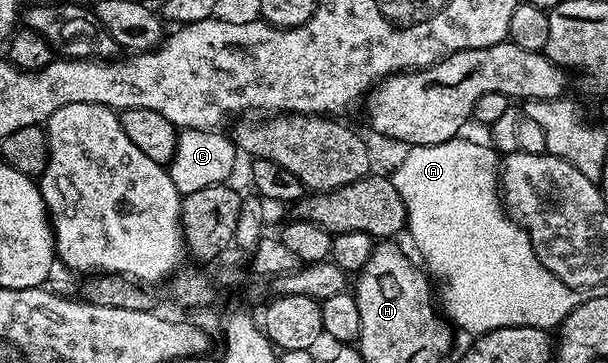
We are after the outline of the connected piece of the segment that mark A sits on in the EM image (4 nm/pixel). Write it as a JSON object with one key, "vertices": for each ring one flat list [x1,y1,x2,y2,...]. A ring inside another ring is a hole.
{"vertices":[[457,136,442,144,411,147,402,164,399,164,397,170,390,175,394,188,398,188,398,196,402,196,402,204,406,204,406,212,408,213,406,234,412,237,412,242,416,245,417,252,424,257,424,262,422,261,423,269,435,281,436,278,440,281,438,298,439,301,440,298,444,301,445,311,443,310,443,313,453,323,456,321,466,333,472,334,471,336,488,334,492,330,506,328,507,326,529,326,530,328,551,331,553,328,559,327,560,322,566,320,566,316,570,316,570,312,574,312,574,308,578,308,583,304,586,297,585,291,575,290,566,284,562,284,562,280,558,280,558,276,554,276,554,272,550,272,550,268,546,268,540,263,538,256,534,252,534,248,530,244,530,236,528,233,513,218,509,218,508,211,504,209,504,204,500,196,501,165,501,159,498,157,497,151,492,149,491,145,484,143,483,146,480,142,467,142,464,136]]}

